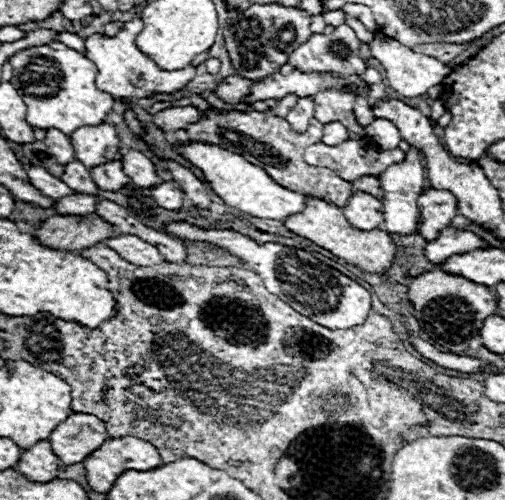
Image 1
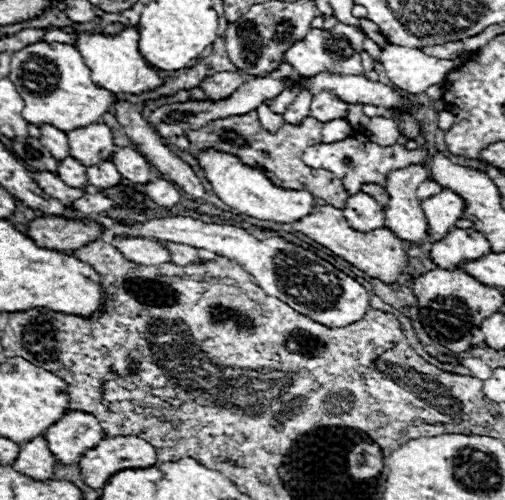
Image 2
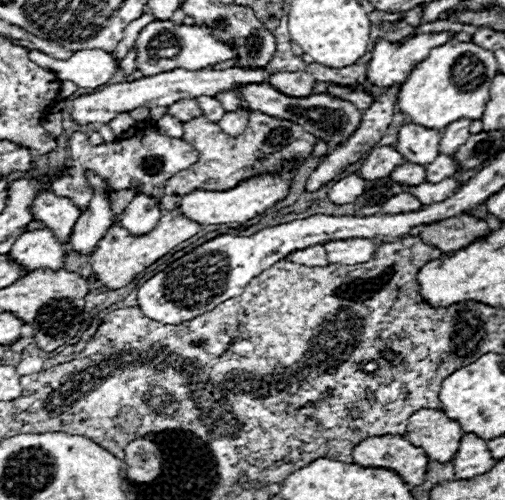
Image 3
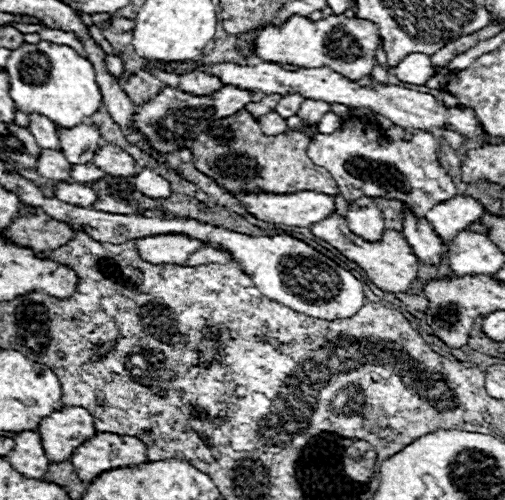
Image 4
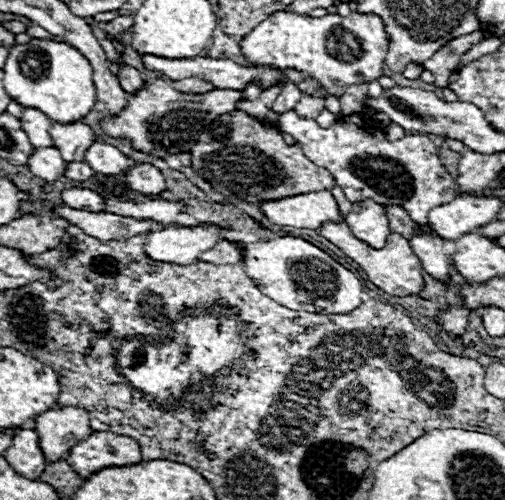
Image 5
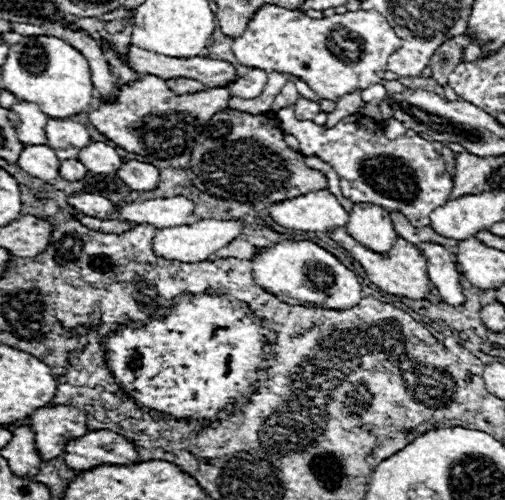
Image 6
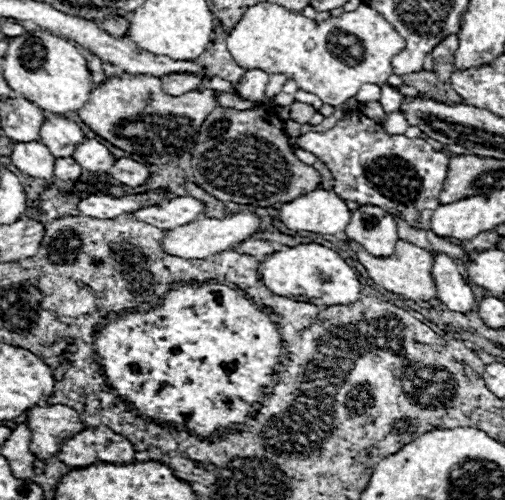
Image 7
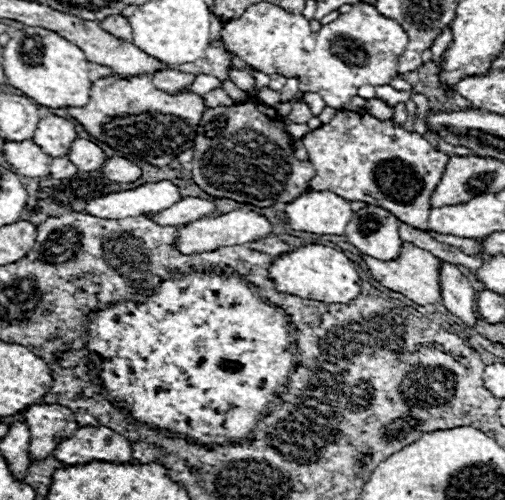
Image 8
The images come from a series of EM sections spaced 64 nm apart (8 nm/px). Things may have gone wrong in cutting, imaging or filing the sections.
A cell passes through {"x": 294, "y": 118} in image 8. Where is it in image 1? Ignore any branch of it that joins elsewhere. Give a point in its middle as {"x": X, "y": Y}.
{"x": 329, "y": 107}

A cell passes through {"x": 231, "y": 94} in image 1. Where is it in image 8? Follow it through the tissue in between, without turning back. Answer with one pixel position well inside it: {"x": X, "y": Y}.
{"x": 170, "y": 81}

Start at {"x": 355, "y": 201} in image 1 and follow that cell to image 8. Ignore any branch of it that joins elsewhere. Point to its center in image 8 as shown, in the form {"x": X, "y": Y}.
{"x": 374, "y": 231}

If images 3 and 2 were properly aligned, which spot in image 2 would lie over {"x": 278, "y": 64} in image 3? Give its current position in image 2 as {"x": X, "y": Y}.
{"x": 226, "y": 64}

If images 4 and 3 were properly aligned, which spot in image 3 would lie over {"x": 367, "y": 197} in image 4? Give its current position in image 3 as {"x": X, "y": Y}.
{"x": 137, "y": 197}

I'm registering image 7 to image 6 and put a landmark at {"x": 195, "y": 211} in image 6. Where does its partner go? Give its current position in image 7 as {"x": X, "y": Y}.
{"x": 195, "y": 211}

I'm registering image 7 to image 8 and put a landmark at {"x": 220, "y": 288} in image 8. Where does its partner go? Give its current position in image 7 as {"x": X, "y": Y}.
{"x": 220, "y": 288}

